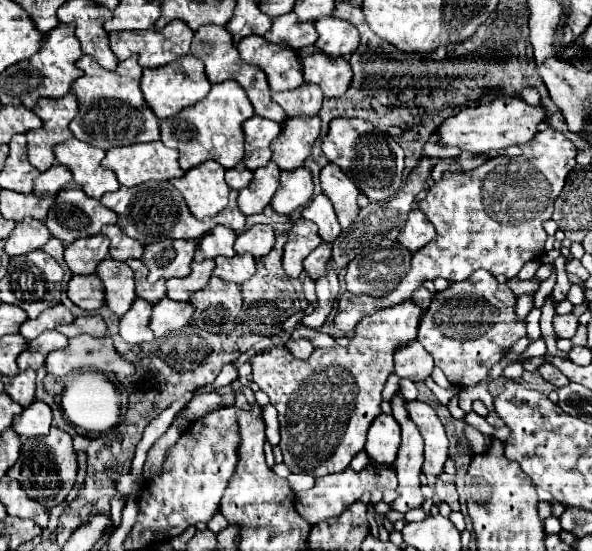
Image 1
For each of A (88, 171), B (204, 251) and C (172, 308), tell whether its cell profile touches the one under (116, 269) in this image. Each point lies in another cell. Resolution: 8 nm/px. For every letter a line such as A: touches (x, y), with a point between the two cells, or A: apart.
A: apart
B: apart
C: apart

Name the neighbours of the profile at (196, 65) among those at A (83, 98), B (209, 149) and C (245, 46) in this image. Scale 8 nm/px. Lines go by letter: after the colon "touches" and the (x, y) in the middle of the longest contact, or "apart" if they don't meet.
A: touches (144, 97)
B: touches (189, 105)
C: apart

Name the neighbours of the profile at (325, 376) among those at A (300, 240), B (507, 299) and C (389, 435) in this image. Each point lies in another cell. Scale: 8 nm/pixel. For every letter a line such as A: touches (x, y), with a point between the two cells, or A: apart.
A: apart
B: touches (419, 325)
C: touches (368, 430)

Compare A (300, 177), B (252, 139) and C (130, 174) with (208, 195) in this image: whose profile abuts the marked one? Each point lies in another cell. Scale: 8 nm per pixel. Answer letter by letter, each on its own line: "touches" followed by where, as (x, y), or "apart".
A: apart
B: apart
C: touches (178, 177)

